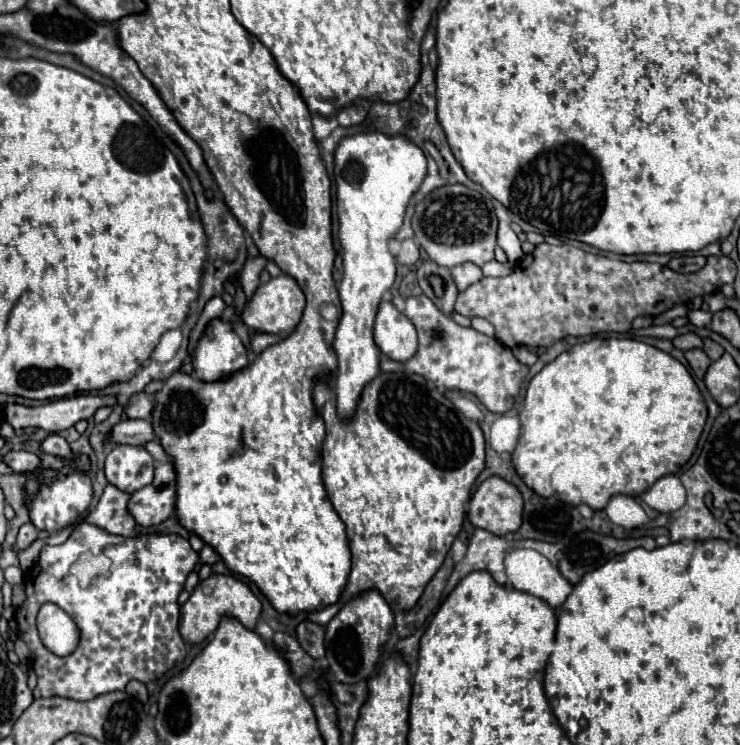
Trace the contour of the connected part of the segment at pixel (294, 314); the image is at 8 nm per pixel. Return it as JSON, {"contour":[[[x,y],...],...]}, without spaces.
{"contour":[[[283,273],[279,277],[273,277],[269,283],[263,283],[257,287],[255,295],[251,299],[247,299],[247,303],[245,303],[241,321],[243,321],[243,325],[247,325],[249,331],[255,331],[255,333],[271,333],[271,335],[283,333],[285,335],[297,327],[303,307],[305,307],[303,291],[299,289],[299,285],[293,277]]]}

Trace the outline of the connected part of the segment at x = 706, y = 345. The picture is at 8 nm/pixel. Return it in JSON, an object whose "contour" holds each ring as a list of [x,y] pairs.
{"contour":[[[707,337],[707,339],[703,339],[703,351],[705,351],[713,361],[715,361],[717,357],[721,357],[721,355],[723,355],[723,347],[721,347],[719,343],[715,343],[713,339],[709,339],[709,337]]]}

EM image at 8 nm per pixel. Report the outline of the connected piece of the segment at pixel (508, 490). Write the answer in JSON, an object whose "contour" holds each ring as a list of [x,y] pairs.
{"contour":[[[501,477],[485,479],[475,489],[467,509],[471,525],[491,531],[499,537],[515,533],[521,527],[521,515],[523,497],[519,489]]]}

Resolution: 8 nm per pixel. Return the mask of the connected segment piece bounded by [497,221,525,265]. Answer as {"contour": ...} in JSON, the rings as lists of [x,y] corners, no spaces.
{"contour":[[[505,221],[505,223],[499,223],[497,243],[499,243],[499,247],[507,253],[507,257],[509,257],[509,263],[511,263],[511,265],[515,265],[515,263],[525,255],[525,253],[523,253],[523,249],[521,249],[521,241],[519,241],[517,233],[509,227],[509,223],[507,223],[507,221]]]}

